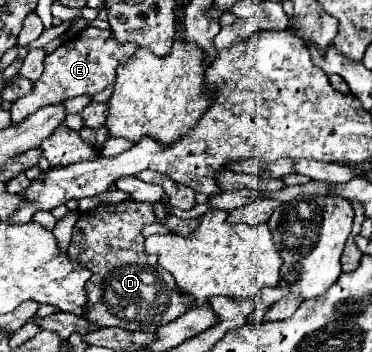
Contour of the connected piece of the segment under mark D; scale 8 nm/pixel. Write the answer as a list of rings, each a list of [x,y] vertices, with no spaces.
[[[121,202],[121,204],[99,204],[87,212],[79,214],[79,220],[73,228],[73,238],[69,244],[69,256],[79,260],[89,272],[91,278],[85,284],[87,296],[89,296],[89,308],[87,308],[87,320],[99,326],[119,326],[123,330],[145,330],[155,332],[159,326],[173,322],[181,314],[185,314],[193,304],[191,296],[183,296],[179,292],[173,276],[165,272],[155,256],[149,256],[143,248],[145,238],[141,236],[143,226],[157,222],[157,216],[153,214],[153,206],[147,202]]]

